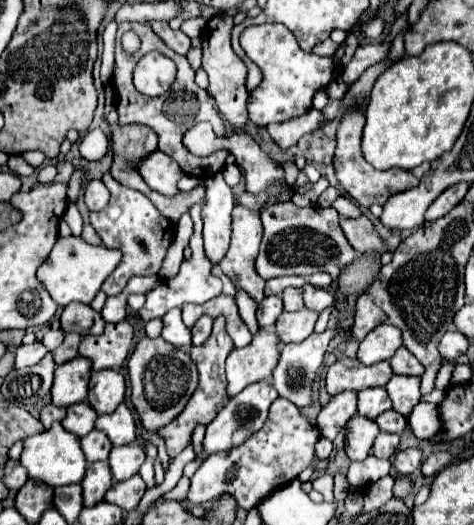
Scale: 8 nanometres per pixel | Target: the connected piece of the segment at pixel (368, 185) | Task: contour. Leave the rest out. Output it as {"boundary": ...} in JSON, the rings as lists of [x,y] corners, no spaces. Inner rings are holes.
{"boundary":[[[360,111],[346,115],[340,121],[340,125],[350,125],[350,127],[340,127],[338,129],[338,145],[336,145],[336,157],[334,157],[336,179],[342,185],[342,189],[354,197],[354,201],[358,205],[362,205],[362,207],[370,207],[374,203],[384,205],[390,195],[418,185],[418,179],[412,173],[404,173],[404,169],[388,169],[388,171],[380,173],[378,169],[372,169],[372,165],[368,165],[368,161],[364,161],[364,155],[360,153],[364,115]]]}

